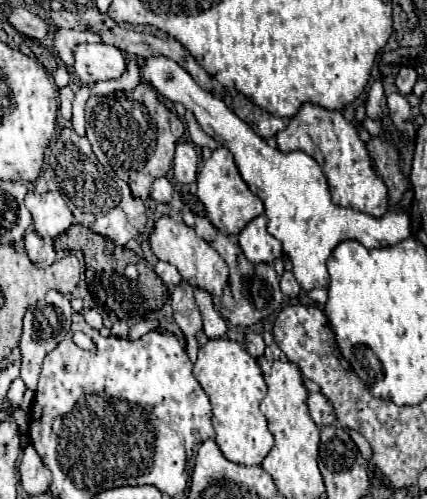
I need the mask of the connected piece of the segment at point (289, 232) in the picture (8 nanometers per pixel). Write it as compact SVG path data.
M151 57L143 63L141 71L143 79L151 83L159 95L167 97L173 103L181 103L185 105L185 109L193 111L203 131L233 153L243 181L265 205L269 233L281 241L283 253L291 259L293 275L305 291L329 285L327 259L337 243L345 239L355 239L367 249L375 249L395 245L411 235L411 219L407 213L389 211L387 215L377 219L367 213L335 205L329 195L325 173L313 157L303 151L281 153L279 149L269 147L265 139L255 135L251 127L241 121L221 99L201 89L193 81L193 77L175 61L167 57Z

